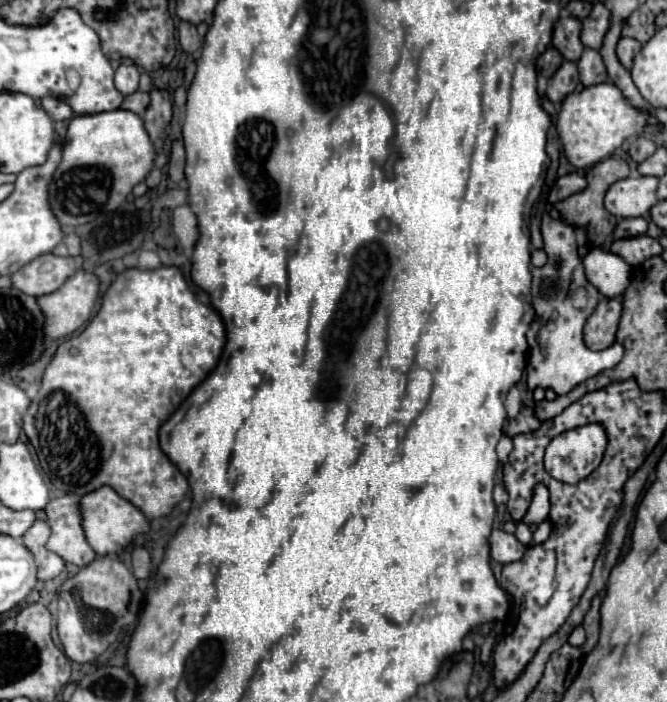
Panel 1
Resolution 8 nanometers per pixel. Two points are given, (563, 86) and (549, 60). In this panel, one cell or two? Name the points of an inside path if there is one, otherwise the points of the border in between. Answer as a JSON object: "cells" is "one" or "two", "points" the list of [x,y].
{"cells":"two","points":[[547,79],[553,77],[553,74],[557,72],[557,70],[560,68],[560,65],[564,62],[564,59]]}

